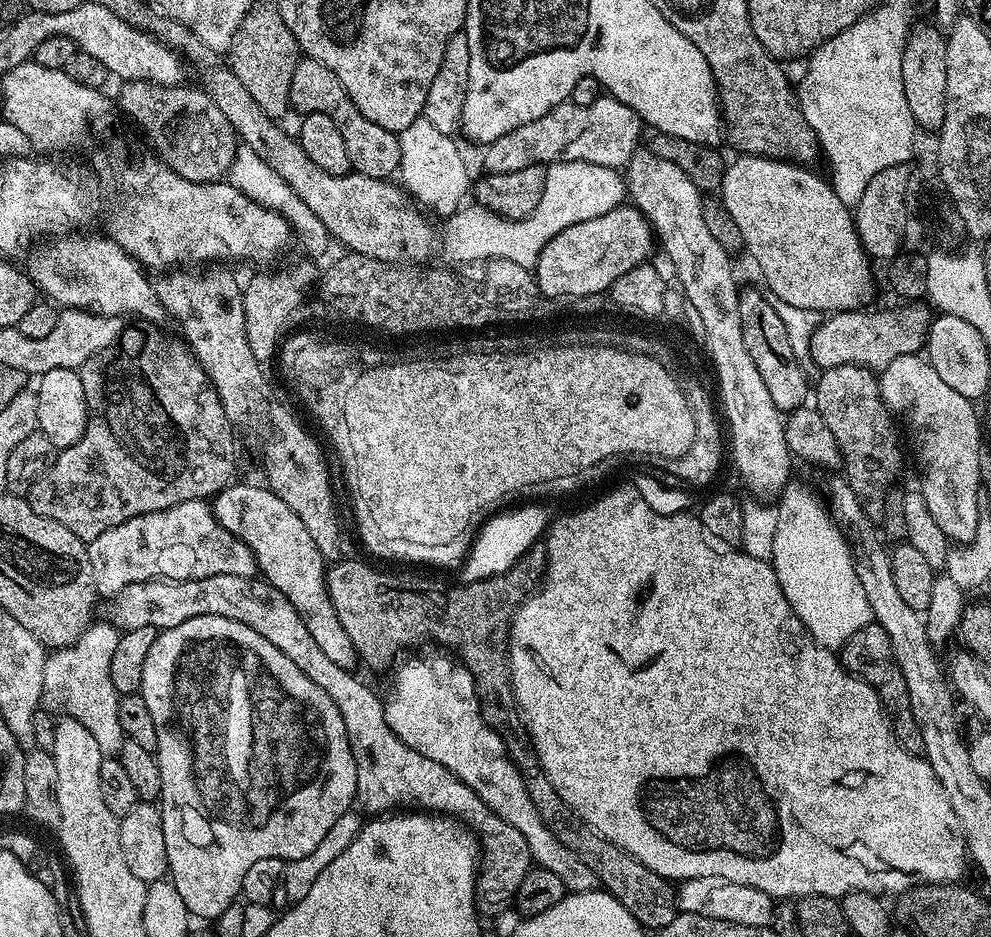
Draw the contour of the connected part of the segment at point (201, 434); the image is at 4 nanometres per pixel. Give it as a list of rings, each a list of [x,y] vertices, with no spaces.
[[[128,326],[125,327],[124,331],[120,334],[118,344],[119,348],[121,348],[120,353],[118,353],[116,357],[111,356],[113,354],[111,351],[105,350],[101,352],[99,356],[92,356],[89,358],[88,361],[86,361],[86,363],[84,363],[82,367],[78,369],[80,374],[80,381],[84,387],[84,400],[86,403],[88,403],[88,424],[86,427],[84,427],[84,432],[82,435],[80,435],[80,441],[77,444],[71,444],[69,448],[63,449],[63,451],[61,451],[59,455],[53,459],[52,467],[49,468],[48,471],[45,472],[39,480],[35,480],[31,488],[28,489],[26,493],[26,499],[29,506],[34,510],[34,514],[38,514],[42,518],[50,518],[54,522],[58,522],[62,526],[66,526],[66,530],[70,530],[80,540],[91,542],[94,538],[98,538],[104,532],[109,532],[110,529],[116,528],[122,522],[126,522],[130,518],[134,518],[135,516],[142,514],[150,514],[154,511],[164,511],[170,506],[178,506],[182,502],[190,502],[191,500],[207,501],[209,498],[215,497],[216,493],[219,492],[220,489],[228,487],[230,481],[233,479],[232,471],[234,471],[236,468],[236,440],[238,444],[237,433],[234,431],[232,423],[230,423],[226,418],[226,410],[223,406],[220,405],[220,399],[216,396],[208,377],[205,376],[204,367],[200,365],[199,360],[197,360],[196,357],[192,355],[187,343],[179,343],[180,344],[167,344],[167,342],[163,340],[161,334],[158,332],[144,333],[140,328],[132,328],[132,326]]]

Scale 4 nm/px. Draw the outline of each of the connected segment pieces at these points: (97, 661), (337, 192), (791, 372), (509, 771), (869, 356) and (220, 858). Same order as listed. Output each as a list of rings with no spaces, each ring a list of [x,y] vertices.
[[[111,622],[104,624],[91,623],[84,629],[83,636],[64,655],[62,665],[68,668],[66,690],[67,703],[72,703],[75,719],[82,722],[90,734],[94,734],[94,742],[98,742],[98,750],[104,752],[105,757],[119,757],[126,739],[124,727],[120,721],[121,697],[116,696],[116,688],[112,685],[112,659],[120,648],[121,629]]]
[[[220,62],[209,70],[206,88],[216,107],[230,114],[237,137],[289,183],[298,198],[302,198],[315,217],[326,226],[337,245],[345,244],[352,251],[349,253],[357,257],[368,256],[387,262],[405,260],[409,265],[417,266],[425,263],[424,259],[431,254],[432,247],[437,247],[437,229],[432,229],[431,222],[419,212],[413,197],[403,187],[395,184],[395,188],[388,180],[366,178],[353,171],[347,176],[335,176],[318,170],[318,166],[306,158],[299,139],[295,135],[287,136],[276,125],[279,123],[263,112],[258,102],[250,98],[250,90],[238,82],[225,63]]]
[[[746,290],[740,292],[742,342],[746,342],[746,350],[750,358],[754,358],[754,367],[770,393],[770,402],[774,402],[779,412],[787,414],[793,412],[795,408],[805,407],[807,400],[804,399],[807,396],[809,399],[810,396],[810,380],[808,384],[799,362],[792,357],[792,348],[788,345],[788,332],[784,329],[784,320],[776,313],[777,305],[763,291],[761,292],[746,292]]]
[[[416,656],[408,660],[400,669],[395,669],[396,677],[392,680],[392,689],[388,692],[388,705],[384,708],[384,720],[393,737],[406,747],[412,748],[420,755],[433,759],[452,772],[466,786],[470,786],[479,794],[489,807],[491,813],[508,824],[517,832],[519,839],[528,846],[528,853],[533,861],[547,872],[552,872],[565,889],[577,892],[597,891],[596,873],[589,868],[588,863],[577,856],[557,833],[549,828],[543,816],[536,809],[536,801],[532,798],[529,781],[523,772],[516,767],[516,761],[510,755],[503,736],[495,728],[486,723],[482,715],[482,705],[478,699],[476,682],[471,672],[463,663],[451,660],[448,656]]]
[[[912,302],[907,306],[900,306],[904,308],[896,308],[893,312],[864,312],[868,310],[853,310],[850,312],[834,312],[831,313],[827,318],[821,319],[824,320],[820,325],[817,326],[816,329],[812,332],[812,337],[808,340],[808,356],[813,360],[814,363],[817,364],[817,369],[827,370],[830,368],[837,368],[838,366],[842,366],[843,364],[857,364],[862,368],[867,368],[869,370],[883,370],[886,365],[890,362],[894,362],[894,358],[898,358],[899,356],[911,356],[913,354],[919,353],[921,349],[925,347],[927,338],[928,338],[928,330],[934,319],[933,313],[929,311],[927,307],[923,303],[920,302]]]
[[[199,616],[198,618],[190,618],[186,622],[182,622],[178,626],[173,628],[163,629],[159,633],[160,636],[152,645],[148,648],[148,653],[144,656],[144,665],[140,668],[140,688],[138,688],[138,695],[146,702],[146,710],[150,710],[150,718],[154,718],[154,726],[156,727],[156,751],[154,753],[156,757],[156,765],[160,768],[160,783],[165,793],[169,792],[172,795],[172,804],[163,805],[160,808],[160,817],[162,818],[162,838],[166,842],[166,858],[168,859],[167,875],[170,877],[171,884],[177,888],[179,897],[184,901],[186,910],[189,917],[195,918],[196,916],[200,920],[216,920],[228,907],[232,904],[232,899],[235,896],[241,895],[241,884],[243,882],[243,876],[254,862],[259,862],[264,858],[276,858],[282,859],[285,862],[295,862],[304,859],[305,856],[311,854],[311,852],[319,846],[322,842],[322,838],[326,838],[329,828],[332,827],[330,818],[324,816],[324,799],[322,793],[318,790],[318,782],[320,781],[320,772],[316,769],[316,759],[318,754],[312,752],[312,737],[309,729],[306,727],[306,720],[300,717],[300,712],[291,704],[290,701],[284,697],[284,692],[271,680],[270,677],[264,673],[264,668],[260,665],[260,656],[252,649],[251,640],[254,640],[254,633],[248,629],[244,624],[239,624],[236,620],[230,618],[222,618],[221,616]]]

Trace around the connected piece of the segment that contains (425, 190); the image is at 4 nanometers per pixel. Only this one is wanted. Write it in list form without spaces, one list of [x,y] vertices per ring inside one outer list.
[[[411,127],[400,134],[403,146],[398,176],[402,178],[401,185],[410,189],[411,195],[419,203],[424,202],[434,208],[440,217],[450,217],[461,208],[467,192],[469,195],[472,177],[470,178],[468,174],[466,162],[452,136],[443,136],[440,131],[430,130],[428,134],[430,138],[422,139],[416,131],[415,127]]]

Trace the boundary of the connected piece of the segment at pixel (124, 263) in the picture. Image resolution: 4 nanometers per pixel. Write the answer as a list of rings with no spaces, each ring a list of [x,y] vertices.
[[[72,238],[61,239],[64,241],[61,244],[54,245],[49,252],[35,253],[31,257],[31,260],[36,264],[36,268],[40,268],[40,272],[36,272],[32,280],[40,285],[39,291],[45,297],[52,292],[48,297],[49,301],[52,301],[56,296],[60,296],[60,306],[64,308],[83,308],[95,312],[98,316],[141,316],[144,320],[165,319],[164,307],[156,297],[156,291],[152,289],[152,280],[149,277],[144,277],[146,275],[145,269],[133,260],[124,249],[108,238],[80,241],[68,239]]]

